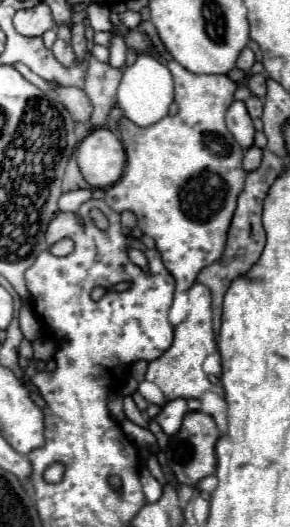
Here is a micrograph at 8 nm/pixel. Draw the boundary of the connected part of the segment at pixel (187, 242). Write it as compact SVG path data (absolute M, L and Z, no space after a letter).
M169 61L167 67L175 81L175 103L179 105L179 111L177 115L167 115L149 127L137 127L125 117L117 121L117 131L121 133L127 153L127 167L121 175L121 181L105 189L103 201L117 213L135 213L139 229L155 239L163 257L163 265L175 277L177 293L181 293L195 283L197 273L203 267L211 265L223 255L229 223L237 207L237 197L243 191L247 171L241 167L243 149L225 125L225 111L235 101L233 95L237 83L227 75L195 75L177 61Z

